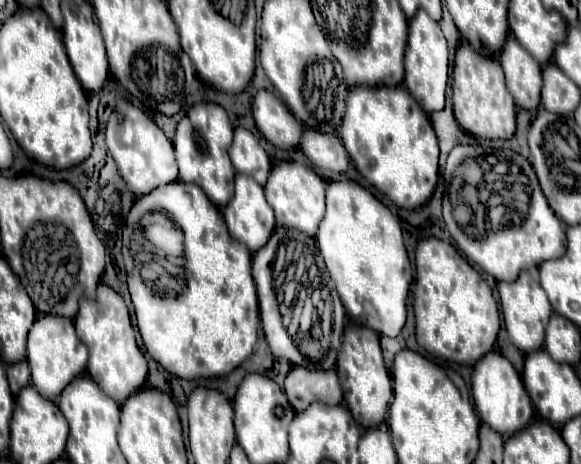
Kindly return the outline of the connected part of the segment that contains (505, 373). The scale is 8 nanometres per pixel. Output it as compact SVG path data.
M498 352L486 354L476 366L472 374L472 398L476 412L482 422L486 422L492 430L498 430L502 436L516 434L522 430L522 426L528 426L534 408L530 402L530 396L524 390L524 384L518 376L518 372L512 368L512 364Z

